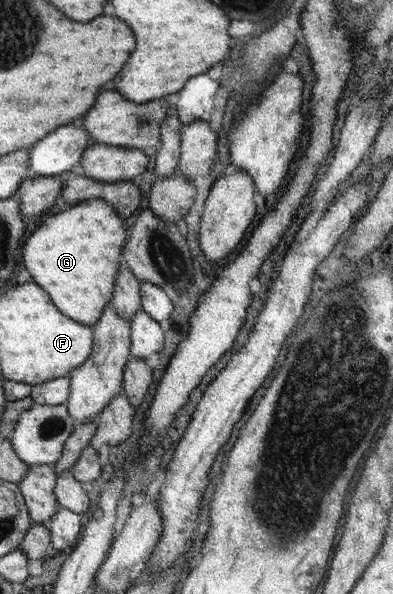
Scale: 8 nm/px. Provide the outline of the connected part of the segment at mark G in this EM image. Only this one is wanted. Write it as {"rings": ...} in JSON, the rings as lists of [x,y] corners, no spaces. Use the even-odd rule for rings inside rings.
{"rings":[[[85,200],[44,220],[22,248],[22,262],[34,282],[46,290],[62,314],[80,324],[93,327],[112,300],[118,256],[128,236],[123,219],[106,200]]]}

